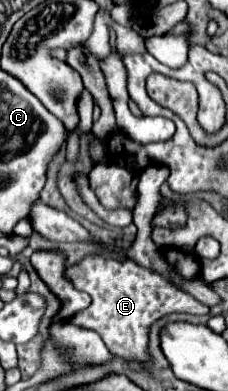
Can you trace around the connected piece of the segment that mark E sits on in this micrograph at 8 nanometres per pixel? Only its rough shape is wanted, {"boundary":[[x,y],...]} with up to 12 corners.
{"boundary":[[91,255],[67,267],[92,298],[71,323],[127,361],[149,361],[167,313],[209,313],[159,273]]}

